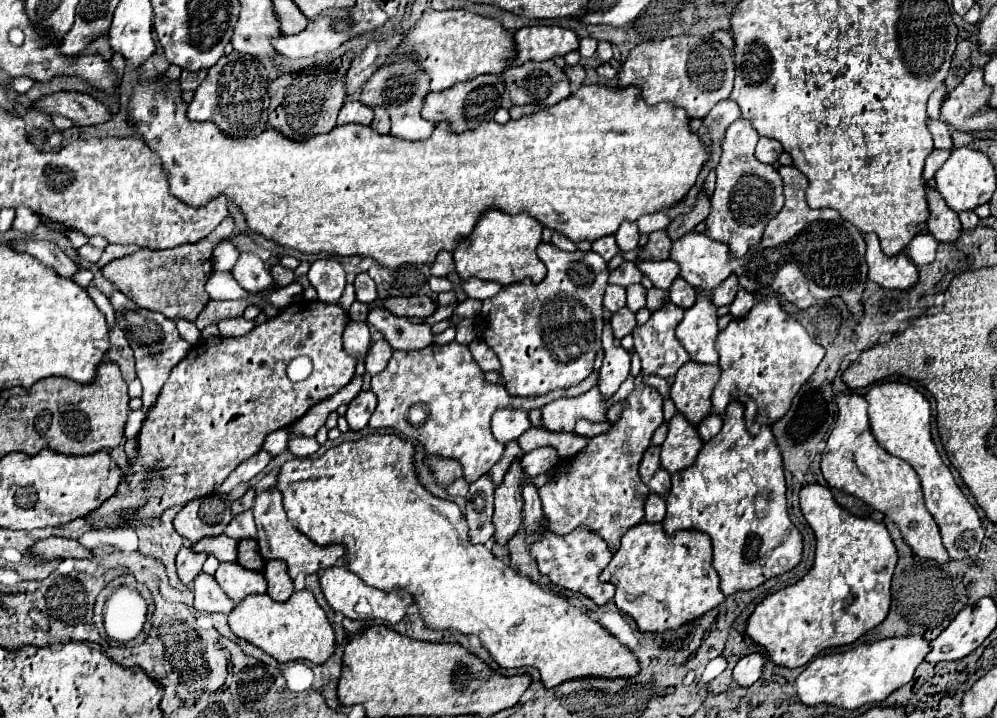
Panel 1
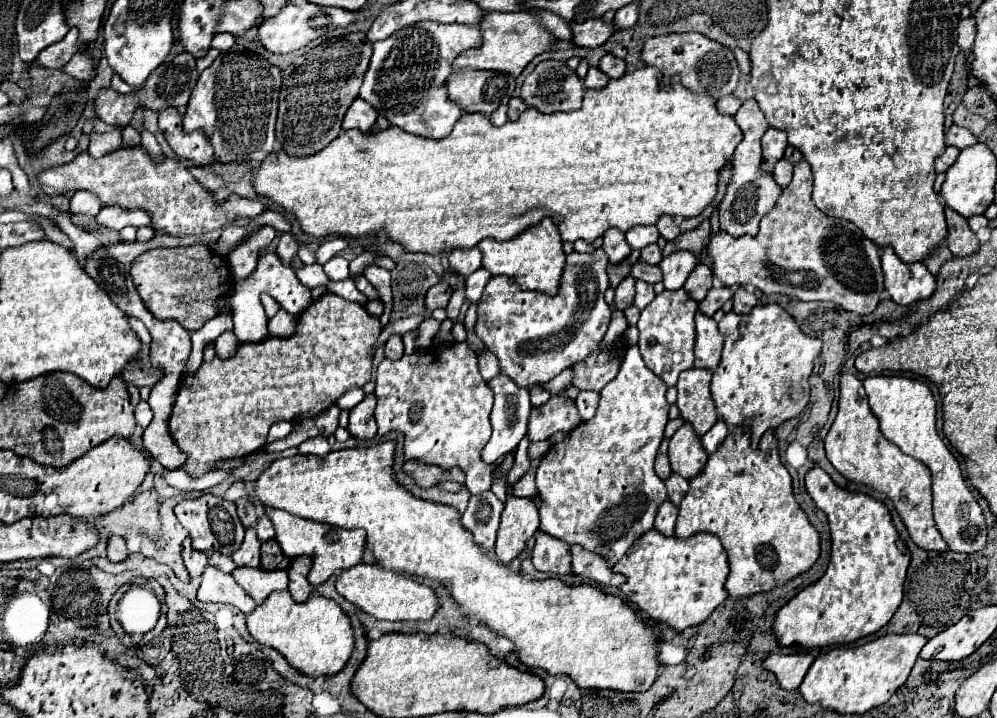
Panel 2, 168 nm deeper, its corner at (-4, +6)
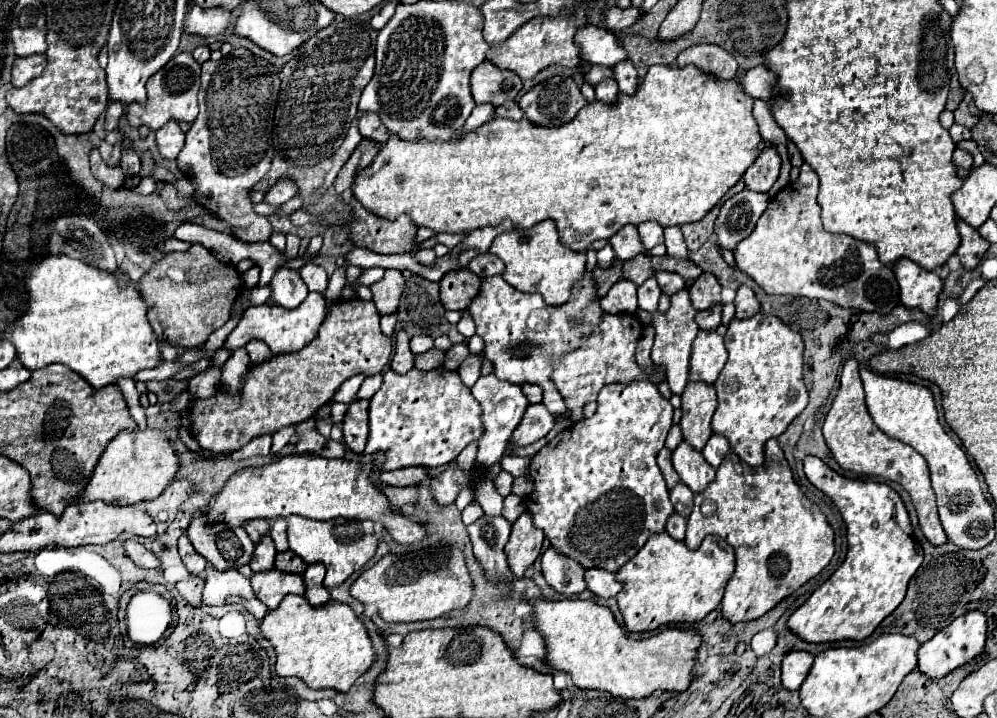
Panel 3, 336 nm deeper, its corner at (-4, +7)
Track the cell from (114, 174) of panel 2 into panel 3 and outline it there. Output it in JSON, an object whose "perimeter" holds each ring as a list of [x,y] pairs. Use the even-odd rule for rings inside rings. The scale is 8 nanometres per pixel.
{"perimeter":[[[280,178],[276,182],[276,186],[272,186],[266,194],[264,194],[264,204],[268,206],[282,206],[284,202],[288,202],[290,198],[296,196],[296,186],[288,180],[288,178]]]}

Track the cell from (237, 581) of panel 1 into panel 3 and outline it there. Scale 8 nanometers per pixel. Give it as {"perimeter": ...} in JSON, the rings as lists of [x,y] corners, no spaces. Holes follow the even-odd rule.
{"perimeter":[[[266,570],[266,572],[252,574],[250,582],[252,582],[254,594],[270,610],[274,610],[286,594],[304,594],[302,576],[298,576],[298,574],[288,574],[288,572],[280,572],[280,570]]]}

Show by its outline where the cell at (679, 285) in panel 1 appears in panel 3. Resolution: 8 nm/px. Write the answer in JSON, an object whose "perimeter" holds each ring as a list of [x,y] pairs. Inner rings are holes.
{"perimeter":[[[704,272],[702,276],[698,276],[698,280],[692,282],[690,286],[690,300],[698,310],[704,310],[704,308],[710,308],[712,304],[722,302],[720,284],[716,276],[710,272]]]}

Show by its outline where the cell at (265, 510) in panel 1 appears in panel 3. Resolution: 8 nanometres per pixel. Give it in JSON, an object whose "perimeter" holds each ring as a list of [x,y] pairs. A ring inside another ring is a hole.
{"perimeter":[[[288,516],[288,544],[290,550],[300,556],[306,564],[322,562],[326,566],[324,586],[334,588],[342,584],[352,572],[360,570],[376,552],[378,540],[374,538],[374,524],[372,522],[360,522],[360,520],[348,520],[348,518],[332,518],[326,522],[310,520],[302,516]]]}

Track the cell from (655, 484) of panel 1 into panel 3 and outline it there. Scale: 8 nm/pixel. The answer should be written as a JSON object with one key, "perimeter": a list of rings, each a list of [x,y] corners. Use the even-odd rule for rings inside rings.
{"perimeter":[[[678,482],[670,490],[670,500],[674,504],[674,510],[678,514],[682,514],[682,516],[688,516],[692,512],[692,498],[694,498],[694,492],[686,484],[682,484],[682,482]]]}

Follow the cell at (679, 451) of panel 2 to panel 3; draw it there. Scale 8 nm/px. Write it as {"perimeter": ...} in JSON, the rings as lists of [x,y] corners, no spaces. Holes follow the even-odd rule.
{"perimeter":[[[684,440],[672,452],[672,464],[674,464],[674,470],[678,472],[680,480],[692,492],[704,490],[714,480],[716,470],[704,460],[704,456],[698,450],[688,446]]]}

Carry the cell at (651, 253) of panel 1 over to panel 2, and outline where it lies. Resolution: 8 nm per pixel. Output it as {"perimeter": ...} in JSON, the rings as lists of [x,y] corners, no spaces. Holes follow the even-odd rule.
{"perimeter":[[[654,243],[654,245],[648,245],[642,249],[642,255],[640,255],[640,261],[648,263],[648,265],[658,265],[662,261],[662,251],[660,247]]]}

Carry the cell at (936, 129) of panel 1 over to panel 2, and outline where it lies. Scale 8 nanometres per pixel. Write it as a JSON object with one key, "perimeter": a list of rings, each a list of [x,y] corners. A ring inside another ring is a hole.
{"perimeter":[[[952,125],[946,133],[946,145],[954,145],[958,149],[964,149],[964,147],[970,147],[978,143],[978,139],[964,127],[958,127],[958,125]]]}

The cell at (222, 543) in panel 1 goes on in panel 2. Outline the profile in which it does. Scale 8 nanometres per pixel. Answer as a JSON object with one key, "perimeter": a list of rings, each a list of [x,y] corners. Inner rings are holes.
{"perimeter":[[[250,527],[246,529],[246,537],[242,547],[232,553],[232,559],[236,561],[238,567],[260,567],[260,539],[256,537],[256,529]]]}

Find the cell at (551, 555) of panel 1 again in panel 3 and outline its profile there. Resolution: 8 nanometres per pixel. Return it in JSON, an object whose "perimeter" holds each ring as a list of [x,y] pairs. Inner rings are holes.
{"perimeter":[[[588,568],[584,572],[584,580],[588,584],[588,590],[592,590],[596,596],[602,596],[602,598],[614,598],[622,590],[622,584],[608,570]]]}

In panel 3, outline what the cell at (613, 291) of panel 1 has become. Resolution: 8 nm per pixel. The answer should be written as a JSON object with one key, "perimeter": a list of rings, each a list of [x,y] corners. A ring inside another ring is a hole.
{"perimeter":[[[622,278],[618,280],[610,292],[600,300],[602,310],[608,314],[634,314],[638,304],[636,304],[636,284],[630,280]]]}

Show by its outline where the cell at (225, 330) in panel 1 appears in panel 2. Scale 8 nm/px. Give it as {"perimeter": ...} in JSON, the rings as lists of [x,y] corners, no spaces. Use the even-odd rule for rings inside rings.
{"perimeter":[[[266,253],[258,261],[256,271],[246,279],[236,281],[230,293],[230,307],[234,313],[234,335],[240,341],[264,341],[264,337],[268,337],[268,329],[266,329],[268,317],[260,303],[262,293],[268,293],[274,301],[280,303],[282,309],[286,309],[288,313],[296,313],[296,315],[300,315],[312,303],[310,289],[300,283],[300,279],[296,277],[296,271],[284,265],[276,253]]]}

